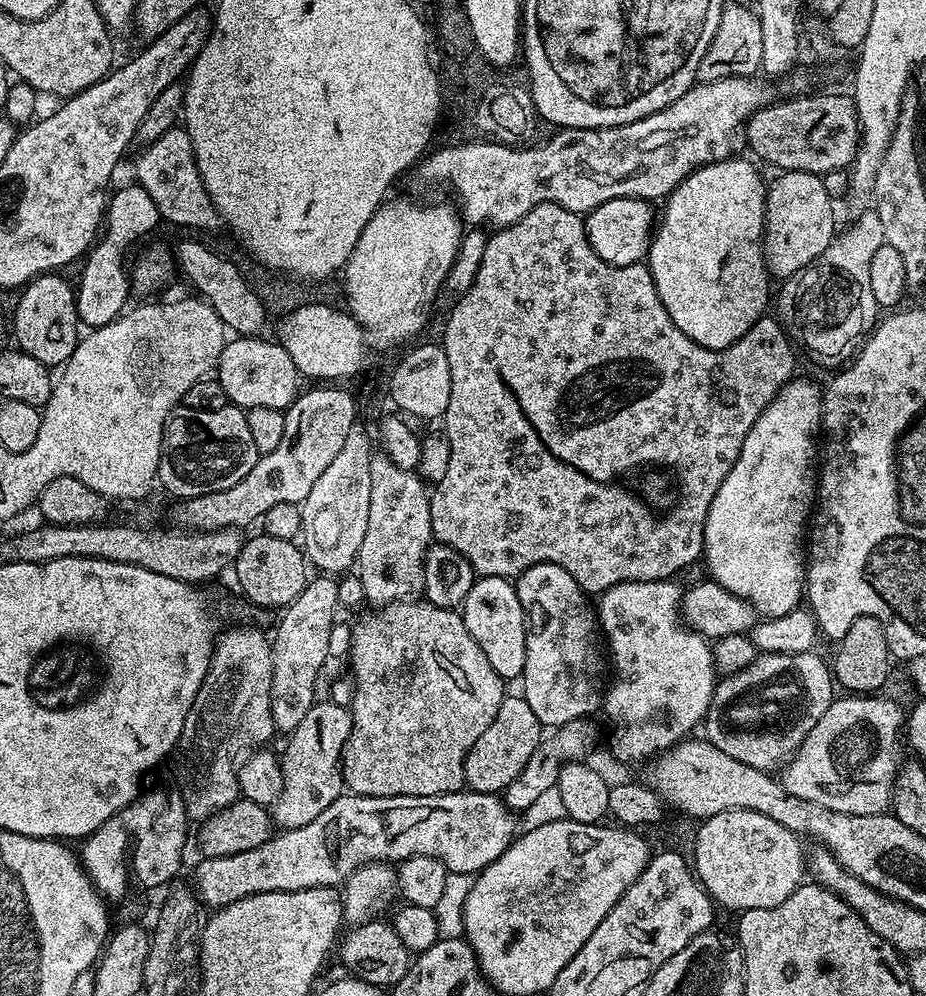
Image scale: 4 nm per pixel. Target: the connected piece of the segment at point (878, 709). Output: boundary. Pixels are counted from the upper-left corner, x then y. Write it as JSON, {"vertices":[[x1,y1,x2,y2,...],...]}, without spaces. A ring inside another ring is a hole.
{"vertices":[[844,694,841,697,841,700,840,697,833,699,832,705,826,710,826,714,822,714,822,718,818,718,818,726,814,726,814,730,810,730,810,734,804,739,795,756,784,765,778,779,786,790,790,790,790,794,794,794,798,798,806,798,806,802,818,802,818,806,826,806,826,810,838,810,842,814,879,816,892,802,892,786,896,783,896,769,902,763,900,740,902,744,902,729,906,724,906,712,903,712,894,701,883,700,883,695,880,694]]}

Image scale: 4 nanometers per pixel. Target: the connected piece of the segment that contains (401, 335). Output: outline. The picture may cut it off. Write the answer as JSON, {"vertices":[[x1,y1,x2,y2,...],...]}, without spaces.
{"vertices":[[391,200,381,204,374,218,366,222,366,230,362,230,358,246,354,246,342,269,344,292,348,295,347,311,352,313,365,333,380,344,387,340,392,344,400,344,423,330,436,295,439,292,441,294,445,287,462,235,462,217,451,203,432,205,415,204,412,200]]}

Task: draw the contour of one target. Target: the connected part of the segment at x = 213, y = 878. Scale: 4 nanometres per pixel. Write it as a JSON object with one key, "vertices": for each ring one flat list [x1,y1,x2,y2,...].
{"vertices":[[461,790,459,792,447,792,437,796,357,796,355,794,345,794,339,796,333,804,326,806,314,822,308,823,307,826,298,826,287,830,277,831,262,846,254,846,254,850,242,850,242,854,233,856,209,856,201,859,201,864,197,866,196,873,193,874,191,883,194,885,194,891,200,898,201,904,209,909,215,910,225,908,234,902,238,902,247,896,254,894,266,894,267,892,293,892,294,890,306,890,307,888,331,888,333,886,343,885,348,876,363,868,366,864,377,862,399,862,410,858,411,856,425,856,426,858,438,858,448,867,449,872,466,872,469,874,478,874,490,862,494,862,505,852,508,845,512,843,518,832,518,820,511,808,504,803,499,795,491,792,473,792,471,790]]}

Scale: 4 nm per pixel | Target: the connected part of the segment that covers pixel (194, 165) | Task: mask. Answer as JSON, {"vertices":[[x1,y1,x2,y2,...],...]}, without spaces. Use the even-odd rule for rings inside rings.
{"vertices":[[177,126,162,134,158,140,145,143,144,153,136,160,135,183,144,187,157,203,161,217,184,228,221,227,220,211,214,206,202,178,198,174,198,162,194,158,194,146,187,131]]}

